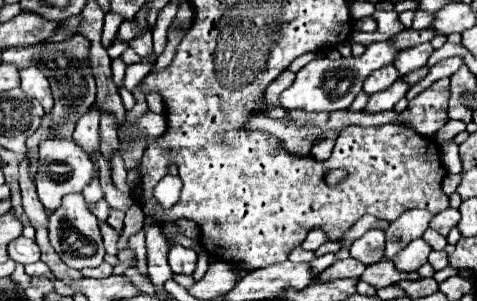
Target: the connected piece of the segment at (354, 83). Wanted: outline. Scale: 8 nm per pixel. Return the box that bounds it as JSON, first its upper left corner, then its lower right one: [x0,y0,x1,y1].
[281,42,397,112]

